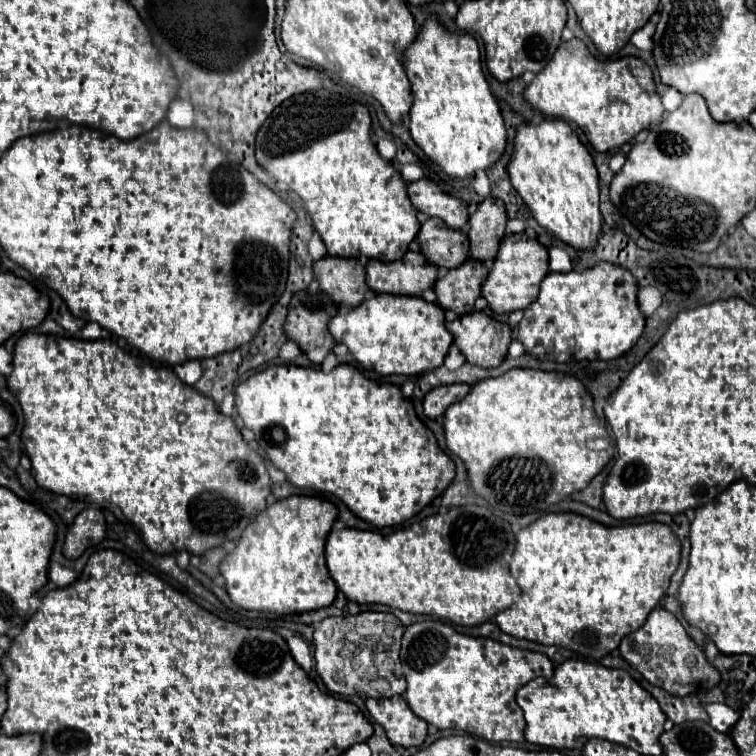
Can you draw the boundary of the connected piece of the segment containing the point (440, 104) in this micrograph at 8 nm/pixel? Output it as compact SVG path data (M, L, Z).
M428 18L418 32L418 38L412 46L406 48L406 74L412 84L412 108L410 108L410 134L422 152L442 168L452 180L464 180L474 176L478 170L488 170L498 162L506 148L506 126L502 120L500 106L490 92L490 86L482 72L480 50L476 40L470 34L450 34L434 18Z

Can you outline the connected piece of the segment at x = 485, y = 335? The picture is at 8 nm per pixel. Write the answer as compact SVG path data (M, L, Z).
M470 312L446 324L454 336L454 346L466 356L466 362L480 368L496 368L506 358L510 328L484 312Z

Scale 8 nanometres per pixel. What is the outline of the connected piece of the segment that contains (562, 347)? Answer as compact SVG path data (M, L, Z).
M606 262L584 272L552 272L540 282L538 298L524 308L518 340L526 354L538 360L614 360L628 352L644 330L636 292L634 276Z

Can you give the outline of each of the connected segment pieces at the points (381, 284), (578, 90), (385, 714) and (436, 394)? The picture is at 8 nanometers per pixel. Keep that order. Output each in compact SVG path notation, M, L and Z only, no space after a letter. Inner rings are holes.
M406 252L400 260L394 262L380 262L370 260L366 266L366 284L376 294L398 294L398 296L420 296L424 290L432 288L436 280L438 268L426 262L426 258L420 252Z
M572 38L558 46L548 66L524 90L524 98L548 118L578 124L594 150L608 152L630 142L640 130L662 118L664 106L652 90L656 90L652 70L640 58L624 56L600 62L588 52L584 42Z
M402 696L368 698L366 710L378 724L382 724L394 746L420 746L428 734L428 724L408 708Z
M450 384L450 386L438 386L434 390L430 390L426 396L424 396L424 414L430 418L430 420L436 420L440 418L446 408L454 402L458 402L458 398L462 400L466 394L468 394L470 386L468 384Z

